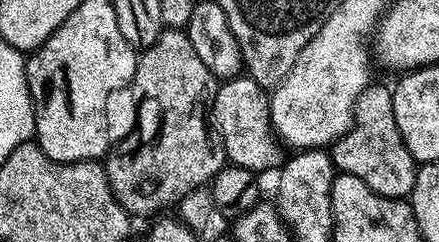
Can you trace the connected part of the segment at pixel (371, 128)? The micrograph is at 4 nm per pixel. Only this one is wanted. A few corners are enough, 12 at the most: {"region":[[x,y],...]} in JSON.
{"region":[[390,86],[355,102],[331,144],[336,172],[406,200],[417,164],[397,129]]}

